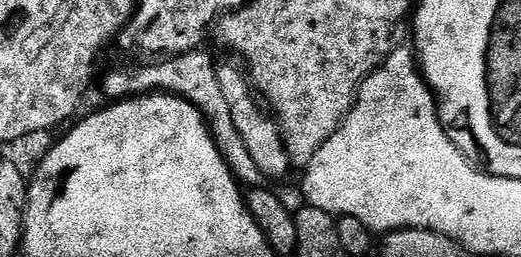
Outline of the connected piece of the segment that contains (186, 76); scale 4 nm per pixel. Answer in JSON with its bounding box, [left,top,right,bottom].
[106,49,268,188]

